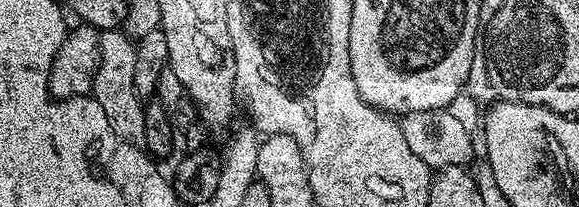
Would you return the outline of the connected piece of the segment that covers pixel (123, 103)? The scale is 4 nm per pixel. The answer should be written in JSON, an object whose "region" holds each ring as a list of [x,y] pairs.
{"region":[[[124,29],[100,31],[101,61],[93,74],[91,97],[103,106],[107,120],[116,130],[120,139],[132,143],[143,143],[143,99],[135,92],[134,39]]]}

